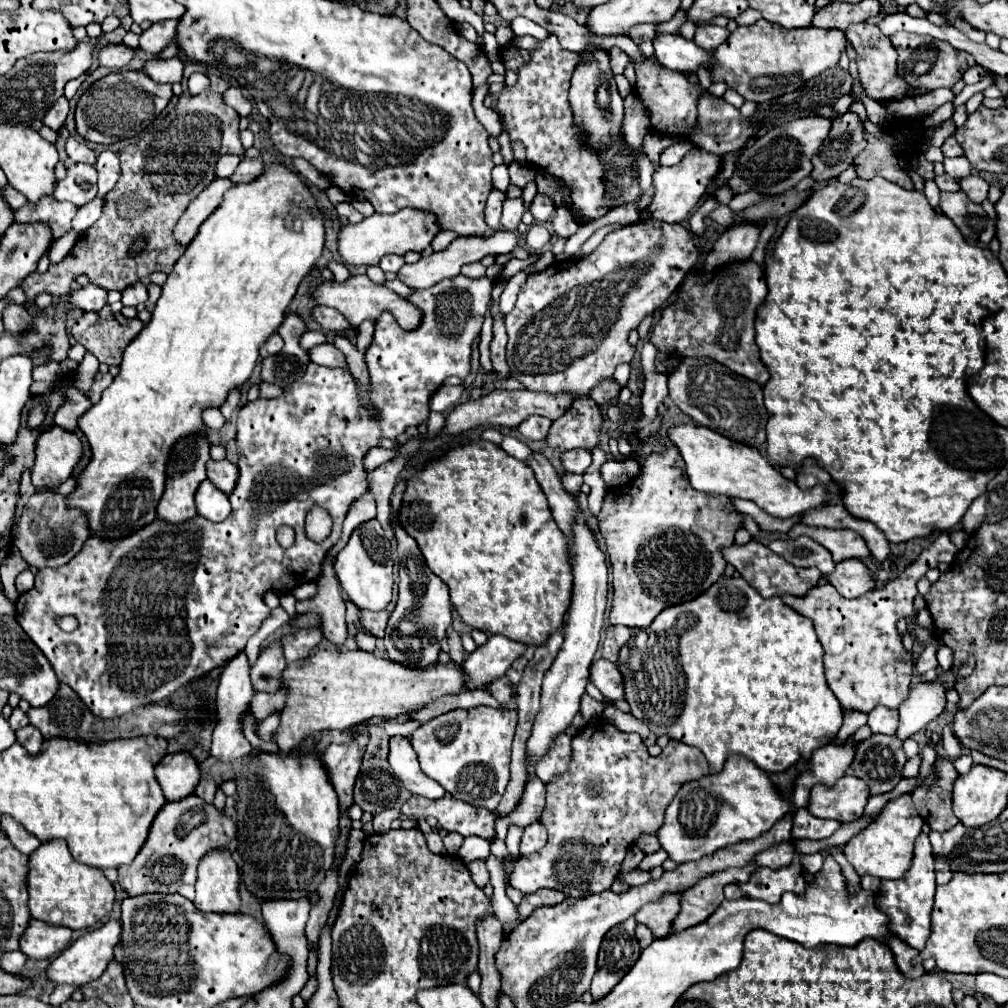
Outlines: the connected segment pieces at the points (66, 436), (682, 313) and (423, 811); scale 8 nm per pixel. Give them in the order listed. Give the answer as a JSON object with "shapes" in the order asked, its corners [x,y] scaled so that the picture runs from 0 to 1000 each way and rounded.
{"shapes":[[[[51,423],[37,435],[35,462],[31,476],[37,486],[51,486],[61,482],[82,452],[82,440],[76,431],[59,423]]],[[[747,260],[727,262],[711,270],[703,282],[695,282],[693,268],[684,270],[672,298],[658,308],[656,317],[646,329],[646,341],[660,351],[682,353],[703,353],[713,361],[725,365],[733,373],[749,377],[759,383],[763,369],[753,357],[753,345],[749,341],[749,313],[761,294],[759,274]]],[[[441,788],[436,794],[426,794],[420,790],[408,790],[400,800],[398,808],[402,812],[424,812],[430,810],[434,817],[445,825],[455,825],[459,829],[477,829],[481,833],[491,831],[491,813],[493,808],[481,802],[471,802],[459,794],[451,794]]]]}

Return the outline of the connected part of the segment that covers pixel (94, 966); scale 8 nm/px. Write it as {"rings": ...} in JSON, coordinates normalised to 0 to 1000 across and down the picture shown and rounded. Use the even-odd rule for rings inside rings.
{"rings":[[[108,913],[106,917],[102,917],[96,923],[90,923],[86,927],[82,927],[80,931],[76,931],[70,938],[66,938],[49,958],[47,966],[55,976],[74,976],[74,978],[82,978],[94,970],[100,968],[100,964],[106,960],[106,956],[114,950],[114,938],[118,935],[120,929],[120,917],[118,913]]]}

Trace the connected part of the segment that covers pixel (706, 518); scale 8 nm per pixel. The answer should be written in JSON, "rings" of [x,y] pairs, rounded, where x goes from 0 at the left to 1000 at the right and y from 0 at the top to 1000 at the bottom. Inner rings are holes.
{"rings":[[[660,444],[640,454],[636,468],[618,482],[604,484],[592,512],[594,528],[600,532],[602,550],[608,563],[608,603],[604,617],[608,621],[618,619],[624,623],[642,623],[650,611],[662,601],[678,599],[703,585],[719,567],[717,544],[727,540],[729,528],[737,522],[737,510],[729,506],[723,492],[709,492],[686,484],[682,478],[680,460],[674,446]]]}

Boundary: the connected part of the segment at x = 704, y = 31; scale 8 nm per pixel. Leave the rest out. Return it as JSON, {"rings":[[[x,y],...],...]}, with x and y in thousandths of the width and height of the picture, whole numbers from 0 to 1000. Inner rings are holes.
{"rings":[[[699,24],[699,26],[691,28],[689,44],[693,44],[697,50],[709,52],[709,48],[713,44],[717,44],[717,40],[721,40],[721,36],[723,36],[721,28],[715,28],[715,26],[709,26],[709,24]]]}

